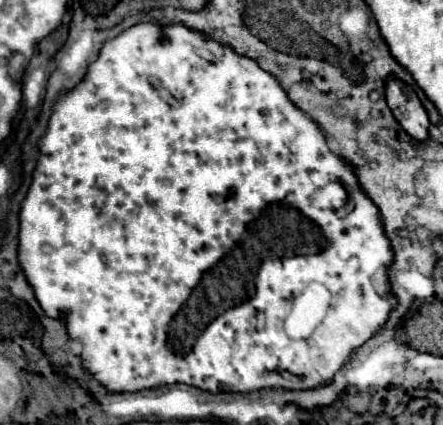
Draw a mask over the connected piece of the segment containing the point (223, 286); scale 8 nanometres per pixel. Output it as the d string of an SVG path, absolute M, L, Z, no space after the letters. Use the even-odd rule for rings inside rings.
M145 21L145 23L137 23L125 31L121 31L117 37L109 39L103 43L101 51L99 51L99 57L87 67L87 73L83 77L83 81L79 81L73 89L69 91L61 91L59 97L55 99L53 107L51 107L51 117L49 117L49 123L47 123L47 131L45 135L39 139L37 143L37 151L39 151L39 159L37 159L37 165L31 173L31 185L29 185L29 191L25 195L25 199L21 201L21 209L19 209L19 249L17 249L17 259L19 259L19 267L27 279L27 283L33 287L35 291L35 299L39 301L41 309L53 317L53 319L59 319L61 311L65 311L65 323L69 325L69 339L71 341L77 341L83 345L79 357L81 357L81 365L87 373L91 373L95 377L95 381L99 381L109 393L119 393L119 391L143 391L143 389L155 389L155 387L161 387L161 385L173 385L173 383L185 383L185 385L191 385L191 387L197 387L197 389L203 389L203 391L209 391L209 393L251 393L251 391L259 391L259 389L285 389L285 391L305 391L305 389L315 389L315 387L323 387L323 385L329 385L333 383L333 377L335 373L351 359L353 351L359 349L363 343L367 343L371 337L379 335L383 325L387 323L393 307L397 305L397 299L395 295L391 293L391 285L389 285L389 267L395 259L393 255L393 247L389 245L389 237L383 229L383 217L377 209L377 205L369 199L369 195L363 191L363 187L359 185L359 179L355 175L355 169L353 165L349 165L343 157L335 155L329 151L327 147L327 137L321 129L321 125L317 121L313 121L305 111L301 111L289 97L287 97L287 91L281 87L279 79L261 69L259 63L251 57L245 57L245 55L239 55L235 49L231 49L229 45L225 43L219 43L211 37L207 37L205 33L201 31L195 31L195 29L189 29L185 23L175 23L175 25L159 25L157 21ZM239 245L247 245L251 247L251 253L245 255L245 259L241 259L241 251L239 251ZM311 281L317 281L321 285L325 285L331 293L333 293L333 301L331 301L331 309L327 311L323 323L315 329L313 333L313 341L293 341L287 337L287 333L283 331L283 321L285 321L285 315L291 311L291 301L295 297L299 297L305 287L311 283Z

